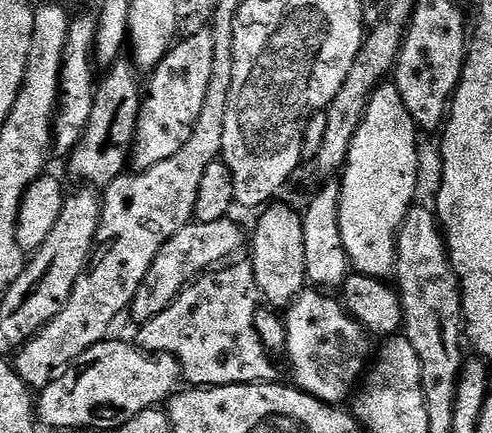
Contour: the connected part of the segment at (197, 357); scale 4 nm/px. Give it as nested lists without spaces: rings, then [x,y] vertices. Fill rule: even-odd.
[[[221,266],[197,277],[155,318],[144,321],[137,332],[136,347],[150,354],[165,352],[177,360],[182,377],[193,386],[223,386],[224,384],[259,384],[278,379],[277,368],[264,348],[253,325],[254,305],[245,304],[245,284],[233,280],[229,266]]]

